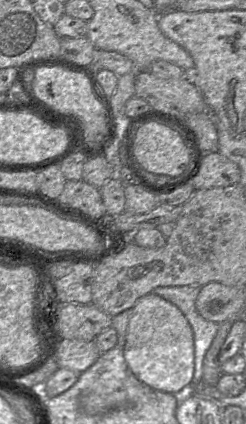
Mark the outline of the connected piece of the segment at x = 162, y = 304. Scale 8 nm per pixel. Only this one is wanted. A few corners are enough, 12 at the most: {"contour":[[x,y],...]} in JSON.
{"contour":[[154,293],[131,308],[124,358],[152,389],[191,387],[194,338]]}

